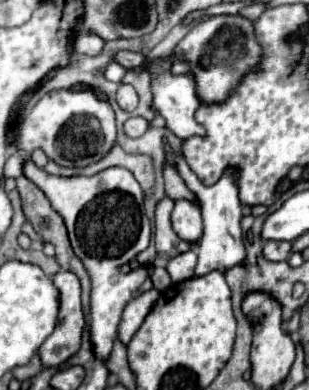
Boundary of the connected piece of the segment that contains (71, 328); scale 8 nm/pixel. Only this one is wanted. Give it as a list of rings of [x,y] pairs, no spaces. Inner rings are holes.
[[[60,270],[52,282],[58,290],[58,322],[54,332],[40,346],[40,358],[44,366],[60,366],[72,354],[76,354],[82,344],[84,330],[84,314],[80,304],[82,290],[78,276]]]

